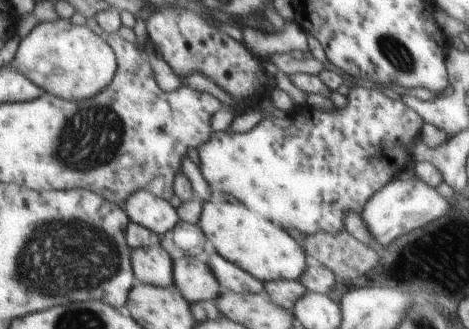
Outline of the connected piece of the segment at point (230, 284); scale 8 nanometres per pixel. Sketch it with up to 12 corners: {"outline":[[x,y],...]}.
{"outline":[[212,252],[207,260],[221,289],[258,294],[264,284]]}

